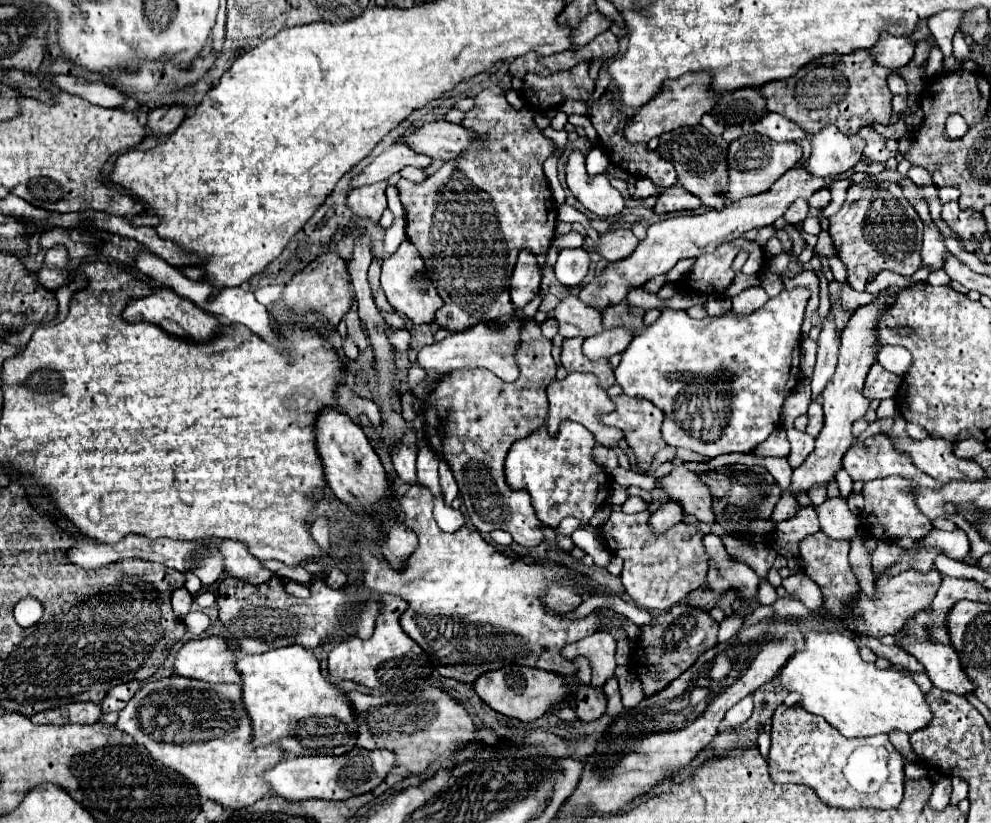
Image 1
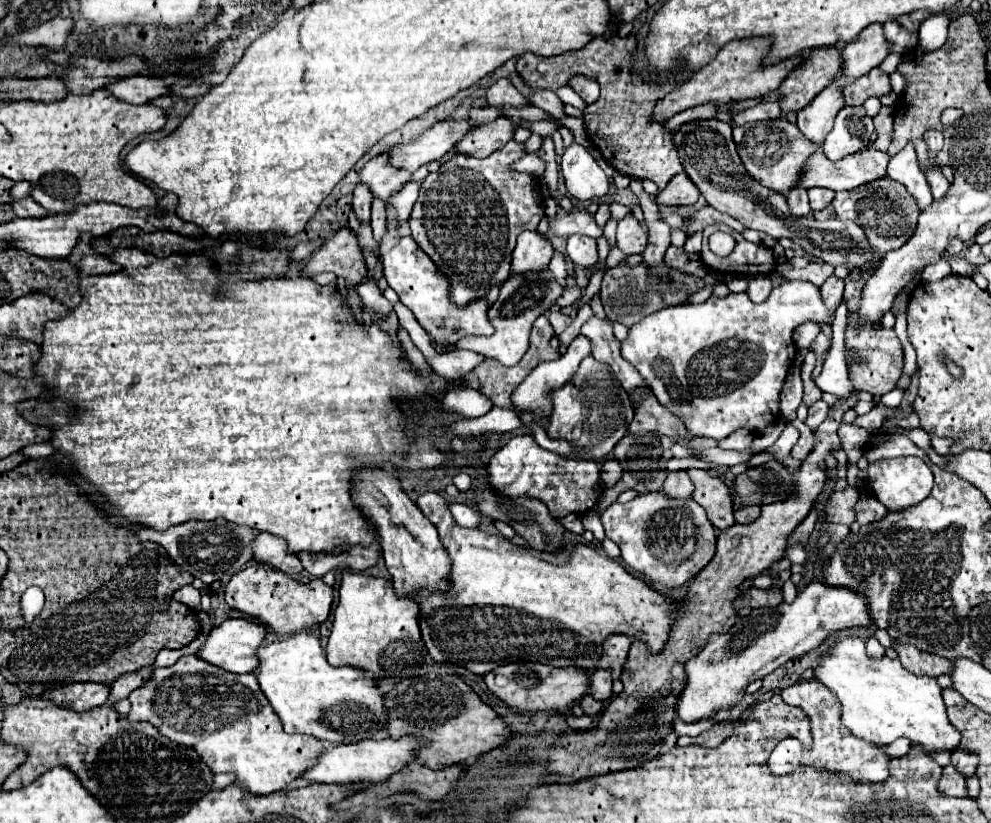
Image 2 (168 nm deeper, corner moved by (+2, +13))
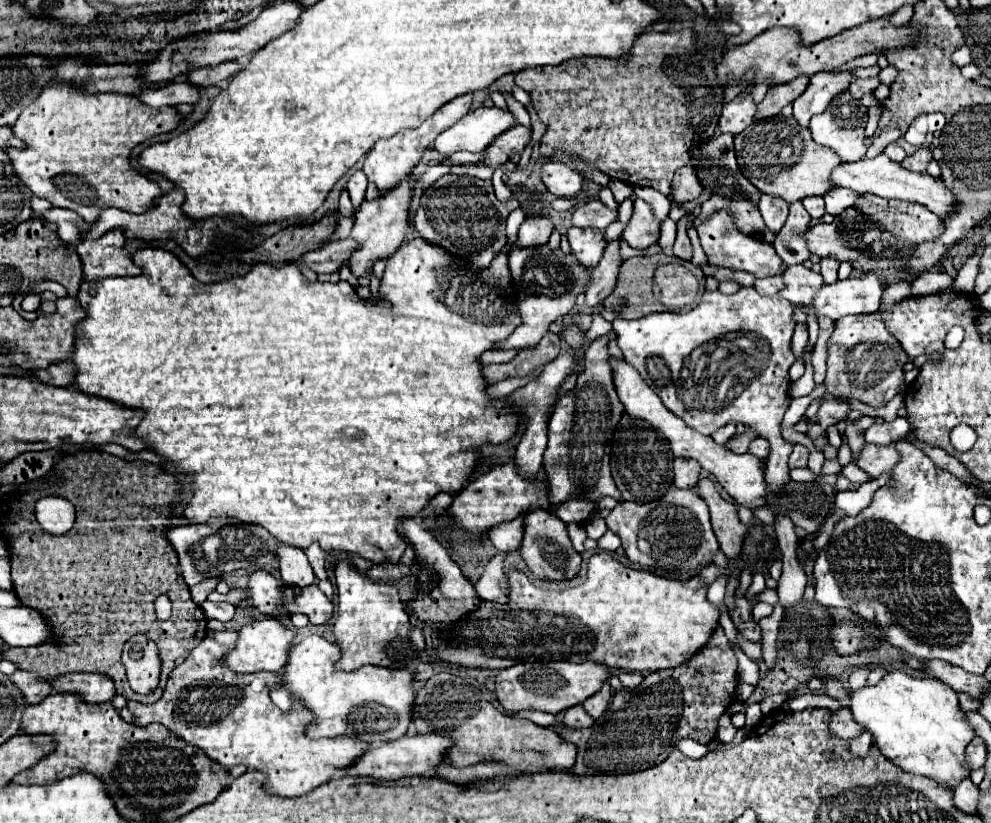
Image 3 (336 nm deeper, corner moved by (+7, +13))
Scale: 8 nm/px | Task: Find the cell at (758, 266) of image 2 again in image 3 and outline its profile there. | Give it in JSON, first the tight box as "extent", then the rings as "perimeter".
{"extent":[696,210,786,278],"perimeter":[[[726,210],[714,212],[706,222],[702,222],[696,228],[702,248],[708,256],[708,264],[710,266],[722,266],[722,268],[732,268],[732,270],[746,270],[750,274],[754,274],[756,278],[764,278],[764,276],[774,276],[774,274],[782,274],[786,270],[786,264],[778,258],[778,254],[774,252],[772,244],[768,242],[760,242],[752,236],[746,236],[742,232],[736,230],[730,214]]]}

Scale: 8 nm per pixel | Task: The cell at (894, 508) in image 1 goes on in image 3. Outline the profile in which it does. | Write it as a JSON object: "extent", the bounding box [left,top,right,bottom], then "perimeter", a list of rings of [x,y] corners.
{"extent":[856,444,898,484],"perimeter":[[[866,444],[856,466],[862,468],[870,478],[880,478],[882,474],[888,474],[888,484],[892,484],[892,468],[898,462],[898,454],[894,444],[890,446],[874,446]]]}

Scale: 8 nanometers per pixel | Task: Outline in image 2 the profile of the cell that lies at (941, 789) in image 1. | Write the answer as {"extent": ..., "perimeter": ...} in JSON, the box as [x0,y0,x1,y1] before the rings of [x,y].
{"extent":[939,764,967,798],"perimeter":[[[949,764],[943,768],[943,778],[939,782],[939,788],[945,796],[965,798],[967,796],[967,778],[963,778],[963,774],[959,774],[957,768]]]}

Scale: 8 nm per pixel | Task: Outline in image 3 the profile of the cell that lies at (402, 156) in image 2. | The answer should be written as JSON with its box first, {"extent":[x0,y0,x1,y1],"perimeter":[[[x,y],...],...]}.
{"extent":[434,108,516,154],"perimeter":[[[476,108],[460,118],[454,126],[444,130],[434,140],[434,150],[440,154],[452,154],[458,150],[482,152],[496,134],[514,126],[516,118],[508,110],[500,108]]]}

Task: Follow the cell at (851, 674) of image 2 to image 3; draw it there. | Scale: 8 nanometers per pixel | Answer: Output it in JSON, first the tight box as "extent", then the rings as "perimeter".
{"extent":[848,668,974,788],"perimeter":[[[892,668],[878,684],[864,686],[860,690],[848,690],[848,698],[854,722],[870,732],[876,748],[884,756],[892,758],[902,770],[934,778],[948,788],[952,788],[960,778],[966,778],[970,774],[964,766],[964,748],[974,738],[974,730],[964,720],[964,712],[958,706],[956,692],[948,684],[936,678],[914,678],[904,670]]]}

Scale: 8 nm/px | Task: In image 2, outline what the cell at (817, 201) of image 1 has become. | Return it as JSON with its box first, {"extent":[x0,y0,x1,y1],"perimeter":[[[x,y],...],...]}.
{"extent":[807,188,835,212],"perimeter":[[[809,188],[807,192],[809,192],[809,202],[811,202],[813,212],[825,210],[831,204],[833,196],[835,196],[835,192],[827,190],[827,188]]]}

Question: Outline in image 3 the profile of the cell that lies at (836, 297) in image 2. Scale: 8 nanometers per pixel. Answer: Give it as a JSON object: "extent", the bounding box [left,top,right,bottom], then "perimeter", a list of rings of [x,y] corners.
{"extent":[820,258,840,282],"perimeter":[[[824,258],[824,260],[820,260],[820,274],[822,274],[824,282],[836,282],[836,280],[838,280],[838,276],[836,276],[838,266],[840,266],[840,264],[834,262],[834,258]]]}

